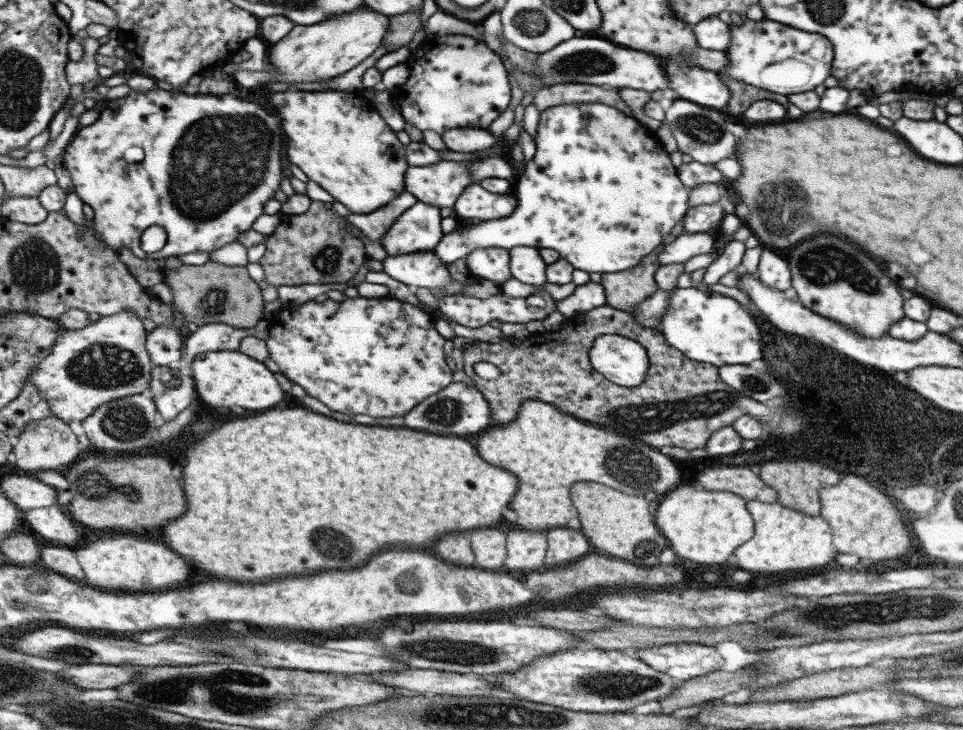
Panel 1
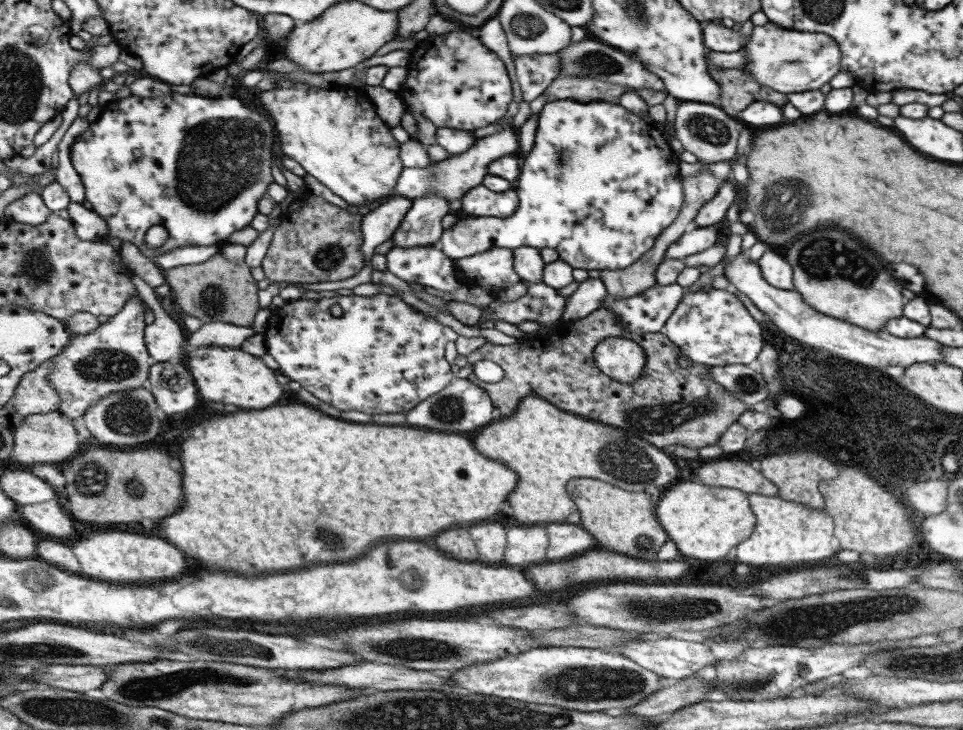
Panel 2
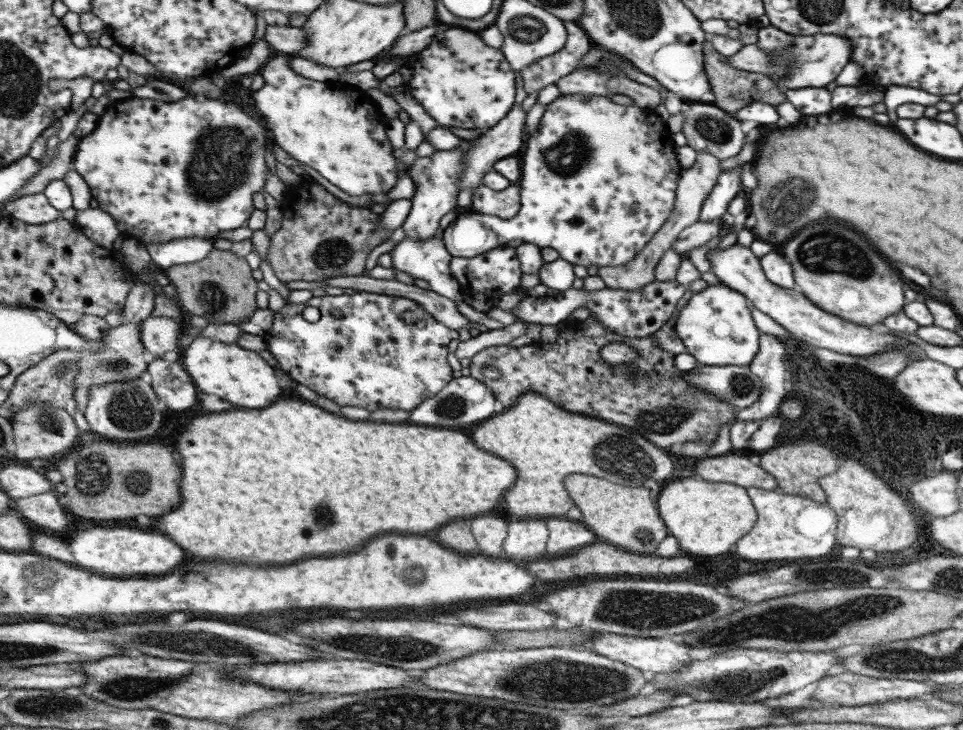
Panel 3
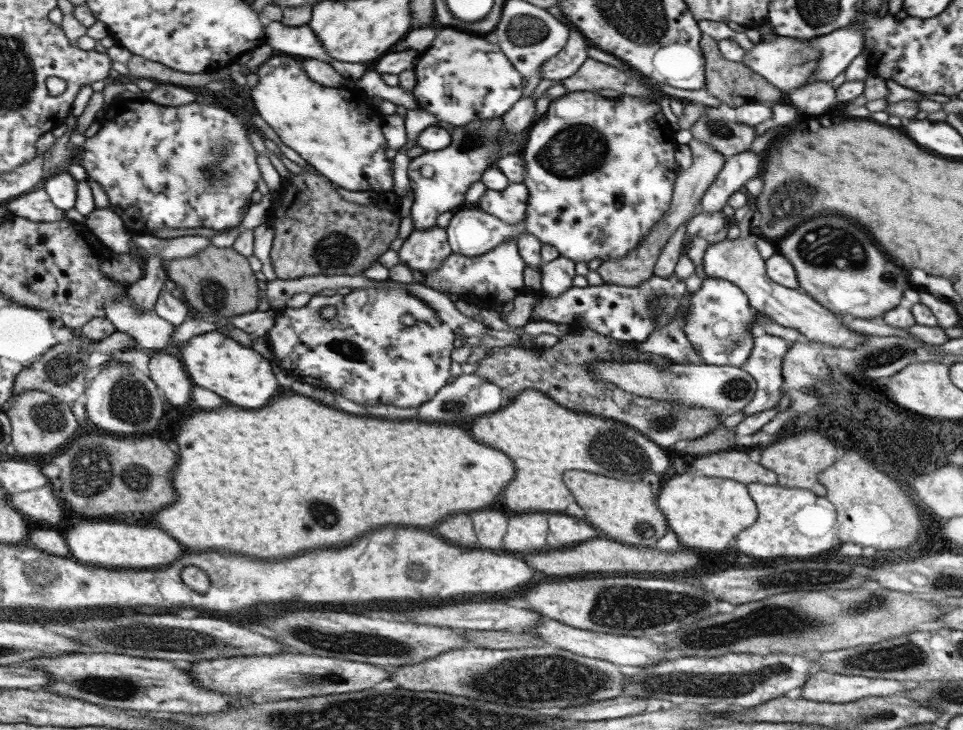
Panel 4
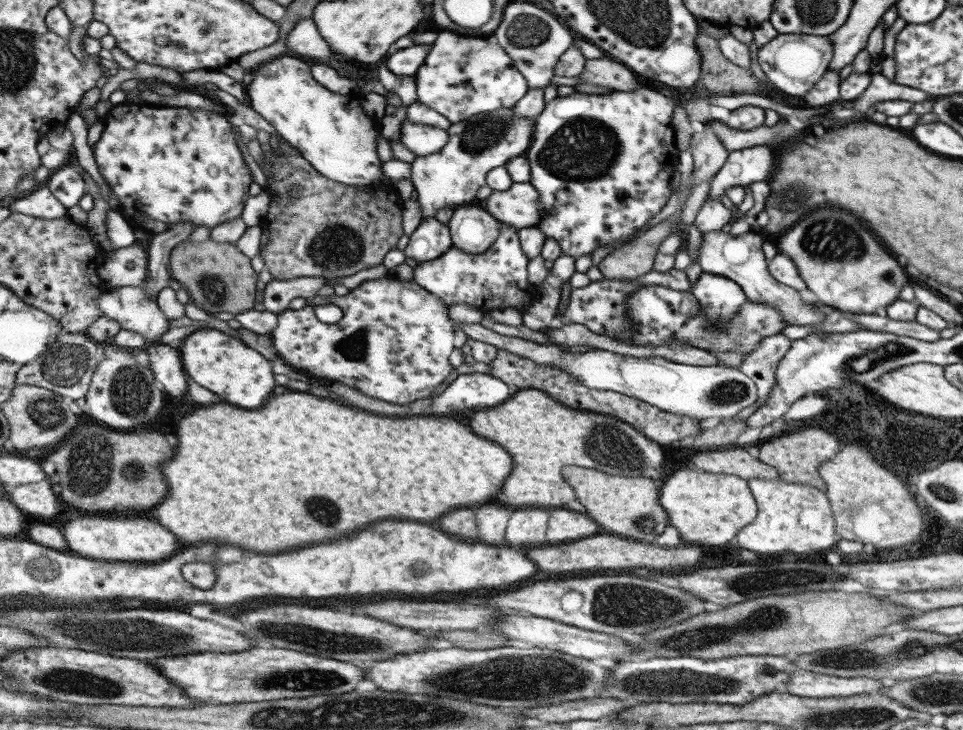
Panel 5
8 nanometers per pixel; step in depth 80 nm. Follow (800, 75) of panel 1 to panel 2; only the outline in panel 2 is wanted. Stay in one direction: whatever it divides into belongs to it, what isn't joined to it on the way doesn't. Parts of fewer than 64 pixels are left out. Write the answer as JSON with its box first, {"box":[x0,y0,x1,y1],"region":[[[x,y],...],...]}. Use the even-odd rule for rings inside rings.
{"box":[737,21,842,94],"region":[[[769,21],[765,25],[753,25],[749,41],[737,51],[743,51],[746,54],[746,64],[744,64],[744,68],[739,69],[747,71],[748,75],[751,75],[751,78],[757,83],[765,84],[765,86],[769,86],[777,92],[783,92],[783,94],[821,88],[825,82],[829,82],[835,76],[836,72],[840,71],[840,58],[842,58],[838,44],[829,36],[823,33],[784,29]]]}

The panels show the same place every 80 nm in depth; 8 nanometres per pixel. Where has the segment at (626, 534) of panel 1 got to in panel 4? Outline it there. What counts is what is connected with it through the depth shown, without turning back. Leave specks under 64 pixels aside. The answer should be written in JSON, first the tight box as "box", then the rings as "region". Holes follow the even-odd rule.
{"box":[562,469,669,549],"region":[[[577,469],[563,472],[562,481],[568,488],[568,491],[573,495],[577,506],[584,512],[583,518],[595,528],[597,532],[601,532],[601,534],[608,539],[623,544],[655,549],[655,542],[669,529],[663,513],[659,510],[655,502],[655,495],[651,492],[649,484],[645,484],[645,482],[620,481]]]}

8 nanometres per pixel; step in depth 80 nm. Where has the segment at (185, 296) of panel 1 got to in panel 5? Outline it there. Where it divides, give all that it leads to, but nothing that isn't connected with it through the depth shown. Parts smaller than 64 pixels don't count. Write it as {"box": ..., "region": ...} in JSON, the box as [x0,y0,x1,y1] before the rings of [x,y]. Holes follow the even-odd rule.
{"box":[170,237,259,316],"region":[[[210,237],[203,242],[187,239],[171,253],[170,272],[187,290],[190,300],[207,314],[226,312],[237,316],[255,306],[259,273],[251,266],[251,257],[243,254],[235,243],[221,243]]]}

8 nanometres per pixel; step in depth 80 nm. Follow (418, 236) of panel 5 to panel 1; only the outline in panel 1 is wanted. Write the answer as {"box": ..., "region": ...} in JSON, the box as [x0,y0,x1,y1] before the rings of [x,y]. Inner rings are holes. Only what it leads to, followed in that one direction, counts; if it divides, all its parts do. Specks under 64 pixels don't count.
{"box":[382,251,452,291],"region":[[[433,251],[387,255],[382,265],[385,274],[411,289],[421,286],[435,291],[449,284],[452,279],[446,264]]]}

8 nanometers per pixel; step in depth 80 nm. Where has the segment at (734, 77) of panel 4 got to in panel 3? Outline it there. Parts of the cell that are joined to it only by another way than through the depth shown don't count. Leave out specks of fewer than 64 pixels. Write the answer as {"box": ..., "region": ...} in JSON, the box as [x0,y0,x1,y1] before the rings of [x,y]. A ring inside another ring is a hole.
{"box":[702,33,786,114],"region":[[[709,33],[705,34],[705,39],[702,42],[702,61],[712,96],[710,100],[717,108],[729,114],[737,112],[737,110],[751,104],[755,100],[766,102],[773,106],[781,104],[783,100],[786,100],[783,91],[770,77],[732,67],[727,58],[713,48],[709,36]]]}

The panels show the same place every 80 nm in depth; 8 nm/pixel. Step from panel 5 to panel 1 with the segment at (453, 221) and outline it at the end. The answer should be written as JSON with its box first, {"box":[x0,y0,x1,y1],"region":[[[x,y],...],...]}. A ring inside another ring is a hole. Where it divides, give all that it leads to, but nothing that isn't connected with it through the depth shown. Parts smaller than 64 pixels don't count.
{"box":[433,103,688,273],"region":[[[571,103],[551,105],[547,110],[539,114],[539,121],[534,136],[535,152],[531,160],[527,161],[523,168],[519,168],[518,173],[512,182],[512,193],[516,198],[516,205],[513,212],[505,218],[487,219],[480,221],[471,221],[469,226],[459,223],[451,232],[442,235],[441,240],[433,248],[437,258],[449,264],[458,258],[465,258],[470,252],[478,248],[495,247],[500,249],[513,248],[515,246],[531,246],[538,248],[550,248],[559,253],[561,259],[566,260],[577,270],[583,272],[612,273],[621,272],[628,268],[639,265],[640,260],[649,254],[656,246],[659,246],[669,239],[668,234],[671,228],[678,223],[678,220],[684,216],[687,206],[688,190],[676,175],[676,170],[671,165],[669,154],[661,147],[657,141],[655,132],[651,134],[640,125],[639,121],[625,116],[617,108],[607,106],[601,103]]]}

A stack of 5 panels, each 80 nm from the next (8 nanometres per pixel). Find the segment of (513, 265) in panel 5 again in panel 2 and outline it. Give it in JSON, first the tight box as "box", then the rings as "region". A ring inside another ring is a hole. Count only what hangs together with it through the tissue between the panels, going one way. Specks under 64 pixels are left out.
{"box":[455,248,520,294],"region":[[[491,248],[483,252],[455,259],[458,277],[468,286],[490,286],[493,294],[520,281],[519,275],[513,270],[511,249]]]}

